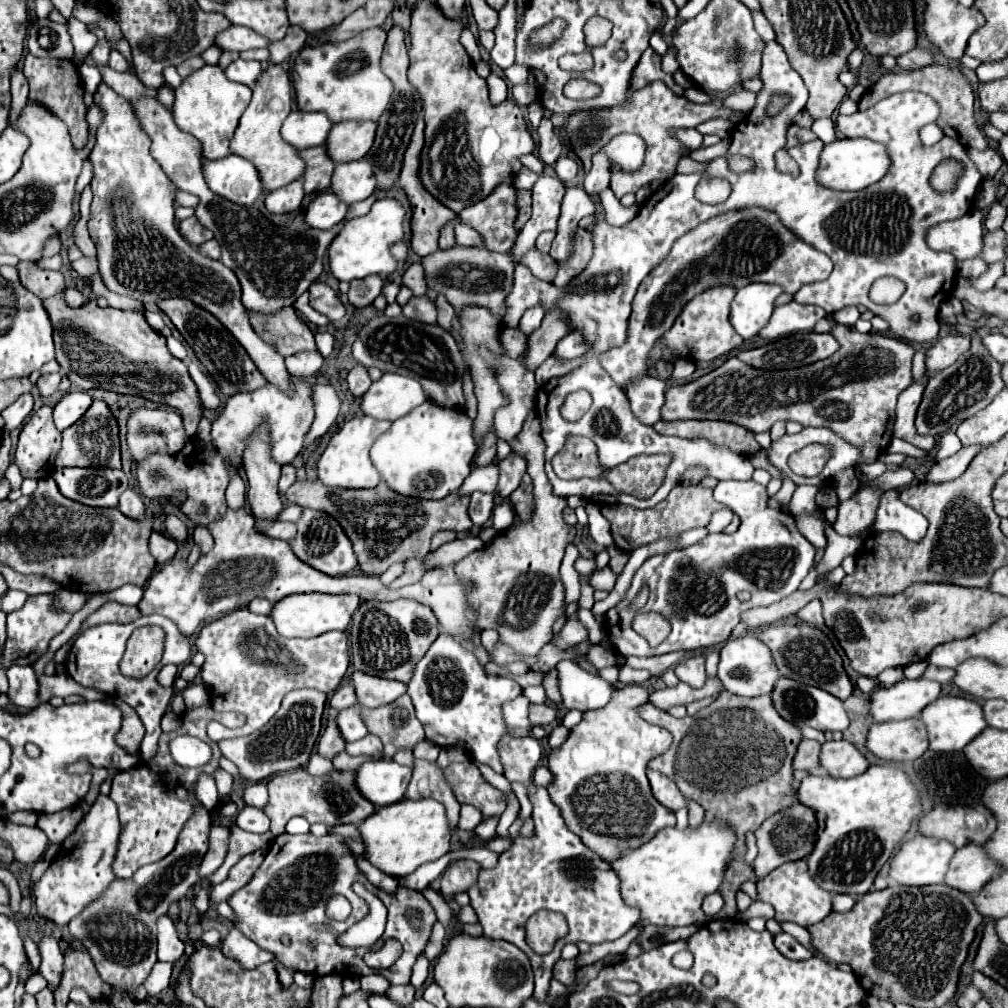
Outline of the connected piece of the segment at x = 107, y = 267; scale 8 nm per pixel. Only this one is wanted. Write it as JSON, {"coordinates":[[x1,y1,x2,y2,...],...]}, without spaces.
{"coordinates":[[100,82,94,102,104,108,104,120,90,154,94,166,94,178,90,182,94,200,88,230,98,248,100,276,106,288,144,304,174,296,194,300,234,334,268,382,274,382,280,388,290,388,284,358,266,342,258,340,258,334,248,320,248,312,242,308,240,284,234,272,222,266,220,260,202,256,180,236,174,216,176,186,150,156,150,138,142,132,134,106,118,96,106,82]]}

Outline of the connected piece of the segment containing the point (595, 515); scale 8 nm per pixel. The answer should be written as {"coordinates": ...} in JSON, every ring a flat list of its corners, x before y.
{"coordinates":[[586,504,584,508,586,508,586,512,588,512,588,520,590,520,590,524,588,524,590,538,592,538,596,544,608,548,608,546,612,544,610,522,600,514,600,510,598,510,594,504]]}

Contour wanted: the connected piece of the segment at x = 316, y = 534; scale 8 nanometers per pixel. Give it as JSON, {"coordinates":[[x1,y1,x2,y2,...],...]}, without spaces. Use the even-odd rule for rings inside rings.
{"coordinates":[[302,508,302,516,296,522,296,528,298,528,298,532,292,540,288,540,288,544,302,562,306,562,308,566,312,566,324,574,330,574,330,576,344,576,356,568,358,562,356,562,352,544,350,544,348,536,344,534,344,530,340,528,340,524,332,516,312,510,312,508]]}

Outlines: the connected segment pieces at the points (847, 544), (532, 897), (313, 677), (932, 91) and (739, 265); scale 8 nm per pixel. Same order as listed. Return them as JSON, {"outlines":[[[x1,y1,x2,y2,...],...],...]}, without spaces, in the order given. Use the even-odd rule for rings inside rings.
{"outlines":[[[826,522,826,536,828,536,828,546,826,546,826,554,818,566,818,576,822,576,828,570,834,570,836,566,842,564,842,560,846,556,854,556,860,548,860,540,838,536,828,522]],[[524,694,502,704,502,714,506,720,506,732,498,742,500,762,504,766,504,776,508,782,520,782,526,788,528,800,532,802,532,820,536,826,534,838,516,838,514,848,498,858,494,868,482,868,478,882,468,890,470,906,478,914,478,922,484,928,484,936,500,938,512,942,532,962,536,990,534,1000,546,1003,550,988,550,972,558,960,558,954,566,942,584,940,588,944,602,944,624,936,640,920,638,908,626,904,620,896,620,880,612,870,608,860,602,860,596,852,590,852,582,840,572,834,564,820,560,808,550,800,546,788,532,782,538,760,542,758,542,746,534,736,514,736,512,730,520,726,530,726,528,722,528,698],[538,910,554,910,566,916,568,934,554,944,550,954,536,954,526,944,526,922]],[[246,608,204,626,194,644,206,654,200,678,210,688,212,706,218,712,232,710,246,716,246,724,240,728,208,724,208,736,214,742,246,736,262,728,278,712,282,698,290,690,316,688,326,694,334,692,350,664,348,638,344,632,326,632,326,640,284,640,276,632,270,616,258,616],[260,630,270,640,260,640],[210,644,214,650,208,650],[316,656,324,656,324,668,316,668],[284,658,288,658,288,662]],[[930,64,930,66,918,68,918,70,908,70,908,72,886,72,864,92,864,96,858,102,858,108,868,110,876,102,880,102,880,100,884,100,884,98,888,98,896,92,906,92,906,90,920,90,920,92,926,92,928,96,932,96,934,100,938,100,938,104,940,104,938,126,942,128,942,132,948,138,954,138,962,146,976,148,976,150,986,150,990,146,986,134,982,132,982,128,978,126,978,122,974,118,974,92,972,92,972,86,970,86,968,78,958,68]],[[740,208,740,210,730,210,724,214,718,214,716,218,710,218,678,238,670,250,670,254,642,280,634,304,632,304,632,316,630,316,630,330,628,330,628,342,620,348,612,348,604,354,598,354,598,362,602,368,612,376,612,380,624,388,624,384,636,376,646,374,646,356,654,342,674,324,674,318,682,312,684,304,690,300,690,296,696,296,704,292,710,286,718,284,732,284,736,288,742,288,752,282,772,282,780,284,786,292,796,294,804,284,816,282,816,280,826,280,832,272,832,260,824,254,818,252,818,248,806,244,804,240,798,240,794,232,790,232,774,212,766,208]]]}

